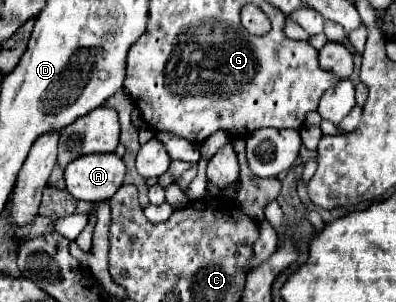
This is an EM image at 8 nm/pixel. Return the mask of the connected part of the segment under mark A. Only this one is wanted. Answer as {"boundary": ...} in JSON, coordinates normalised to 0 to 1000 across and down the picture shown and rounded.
{"boundary":[[[295,510],[199,517],[164,556],[164,616],[194,662],[255,669],[280,656],[316,589],[316,543]]]}

